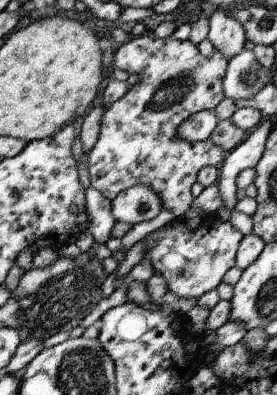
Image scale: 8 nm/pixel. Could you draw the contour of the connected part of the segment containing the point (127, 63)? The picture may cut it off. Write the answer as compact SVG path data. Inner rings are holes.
M150 33L131 36L124 44L115 47L112 66L136 74L138 82L128 92L113 103L104 103L99 137L92 150L88 152L88 168L91 185L110 200L118 197L123 190L136 185L150 187L162 201L162 210L174 214L175 220L184 215L193 203L190 188L197 181L201 168L212 165L219 167L226 153L210 139L189 143L175 138L175 132L181 122L200 111L214 111L225 98L223 78L228 69L228 58L214 51L212 56L204 57L196 44L188 41L173 41L171 38L156 39Z

